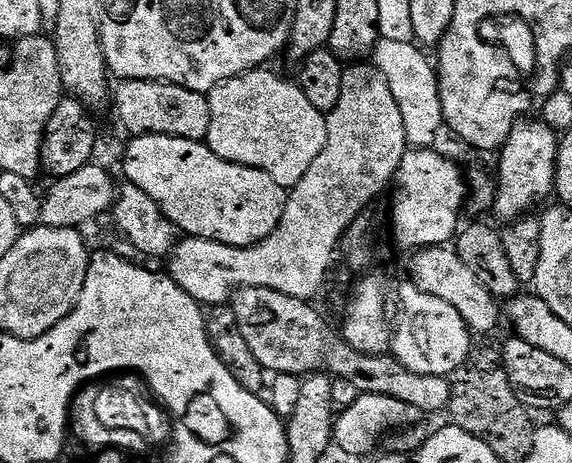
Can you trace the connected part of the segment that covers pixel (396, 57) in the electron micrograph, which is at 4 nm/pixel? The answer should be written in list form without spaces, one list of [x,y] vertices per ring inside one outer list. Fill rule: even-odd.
[[[381,38],[374,52],[374,62],[390,81],[390,93],[398,101],[398,110],[402,113],[402,125],[406,125],[406,137],[409,148],[432,149],[437,146],[436,138],[445,130],[440,96],[440,76],[437,68],[423,55],[415,42],[390,41]]]

